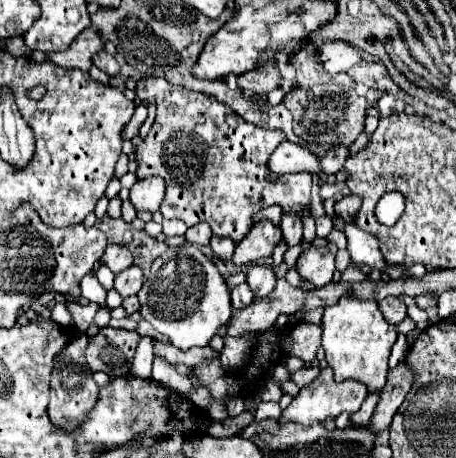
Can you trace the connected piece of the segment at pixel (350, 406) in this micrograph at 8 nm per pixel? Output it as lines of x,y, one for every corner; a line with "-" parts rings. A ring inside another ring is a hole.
330,367
322,369
318,373
318,377
304,385
300,389
300,393
294,397
294,401
282,411
282,417
280,417
280,423
300,423
304,427
308,425
314,425
314,423
324,423
326,419
334,419
338,417
342,411
348,411
348,413
356,413
362,405
362,401
366,399
366,387
362,385
356,385
356,381
344,381
344,383
336,383
332,373
330,373

